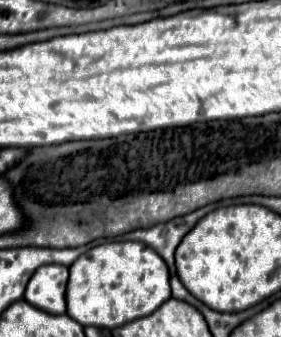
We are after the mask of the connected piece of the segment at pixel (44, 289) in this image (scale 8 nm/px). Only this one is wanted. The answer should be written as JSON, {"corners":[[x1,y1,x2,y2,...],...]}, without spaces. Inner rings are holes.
{"corners":[[47,264,37,268,37,272,31,276,25,300,33,304,39,310,45,310,49,314,65,314,65,286,67,286,69,270,61,264]]}

